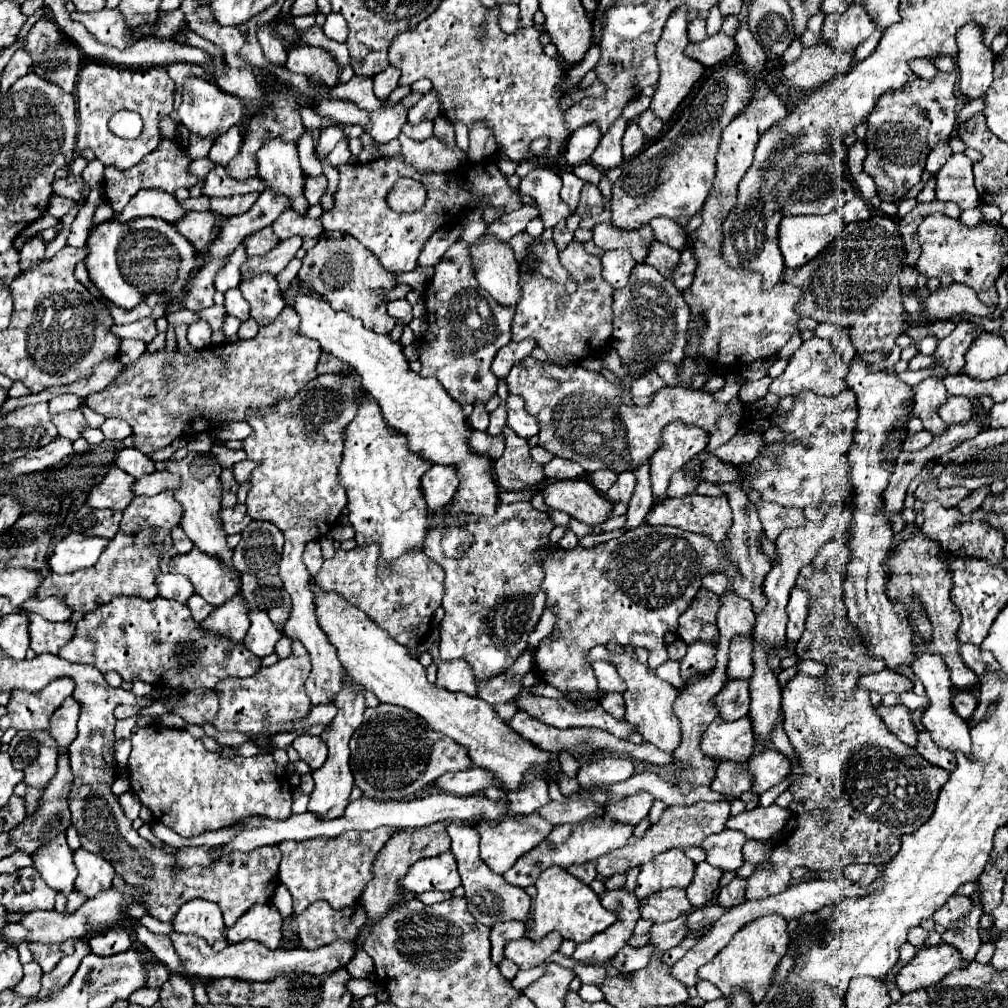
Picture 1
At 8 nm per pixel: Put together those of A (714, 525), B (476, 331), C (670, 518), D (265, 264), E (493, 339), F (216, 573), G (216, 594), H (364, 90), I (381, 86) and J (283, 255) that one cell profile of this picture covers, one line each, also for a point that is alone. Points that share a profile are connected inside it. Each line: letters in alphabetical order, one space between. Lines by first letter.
A C
B E
D J
F G
H
I

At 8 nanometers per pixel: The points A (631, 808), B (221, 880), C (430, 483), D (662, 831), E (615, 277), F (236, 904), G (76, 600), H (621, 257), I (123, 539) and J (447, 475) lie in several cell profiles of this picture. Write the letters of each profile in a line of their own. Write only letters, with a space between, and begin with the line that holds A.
A
B F
C J
D
E H
G I

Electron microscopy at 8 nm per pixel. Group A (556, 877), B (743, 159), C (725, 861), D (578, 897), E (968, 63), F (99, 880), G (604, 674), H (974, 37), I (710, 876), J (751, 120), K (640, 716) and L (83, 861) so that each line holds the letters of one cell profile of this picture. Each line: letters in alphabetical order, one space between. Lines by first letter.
A D
B J
C
E H
F L
G
I
K

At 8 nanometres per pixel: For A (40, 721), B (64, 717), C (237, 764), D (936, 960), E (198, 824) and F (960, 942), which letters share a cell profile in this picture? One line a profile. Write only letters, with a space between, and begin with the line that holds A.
A
B
C E
D
F

